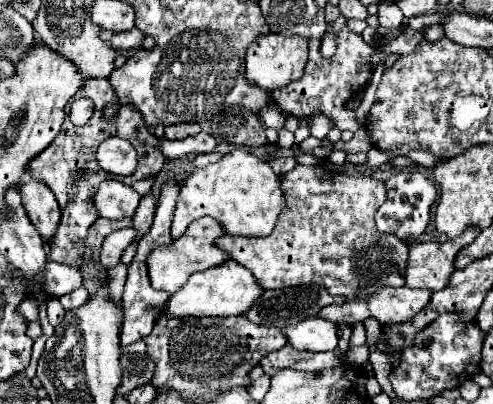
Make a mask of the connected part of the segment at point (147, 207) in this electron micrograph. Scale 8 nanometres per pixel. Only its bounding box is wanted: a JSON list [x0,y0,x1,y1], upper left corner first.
[133,194,155,234]

